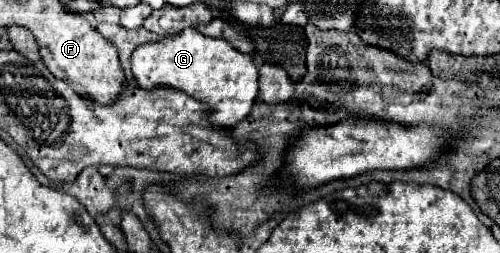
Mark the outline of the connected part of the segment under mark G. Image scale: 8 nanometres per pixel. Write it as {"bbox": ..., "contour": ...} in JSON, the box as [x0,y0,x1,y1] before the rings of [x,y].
{"bbox":[131,28,257,128],"contour":[[[185,28],[175,36],[141,44],[131,54],[131,70],[141,88],[166,86],[189,94],[209,106],[207,120],[213,126],[231,128],[243,120],[257,98],[257,66],[249,54],[237,52],[227,40],[207,38],[195,28]]]}

